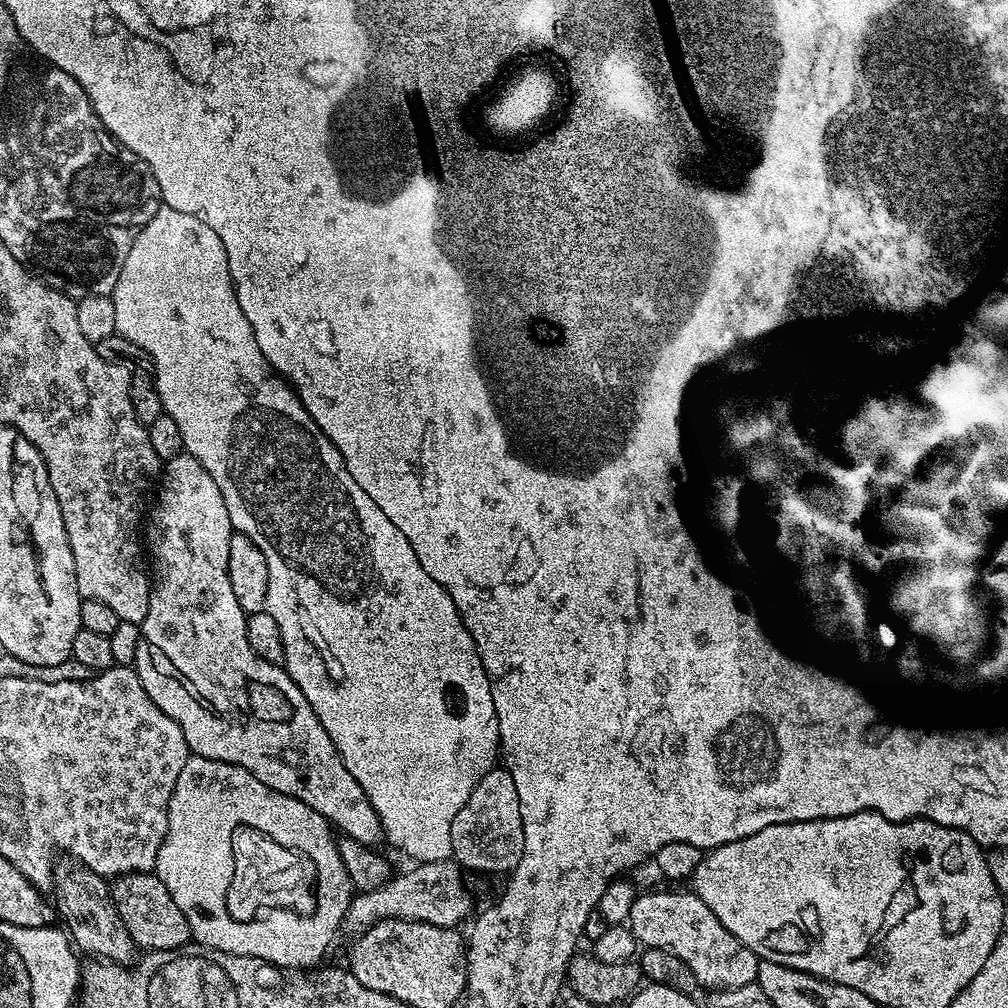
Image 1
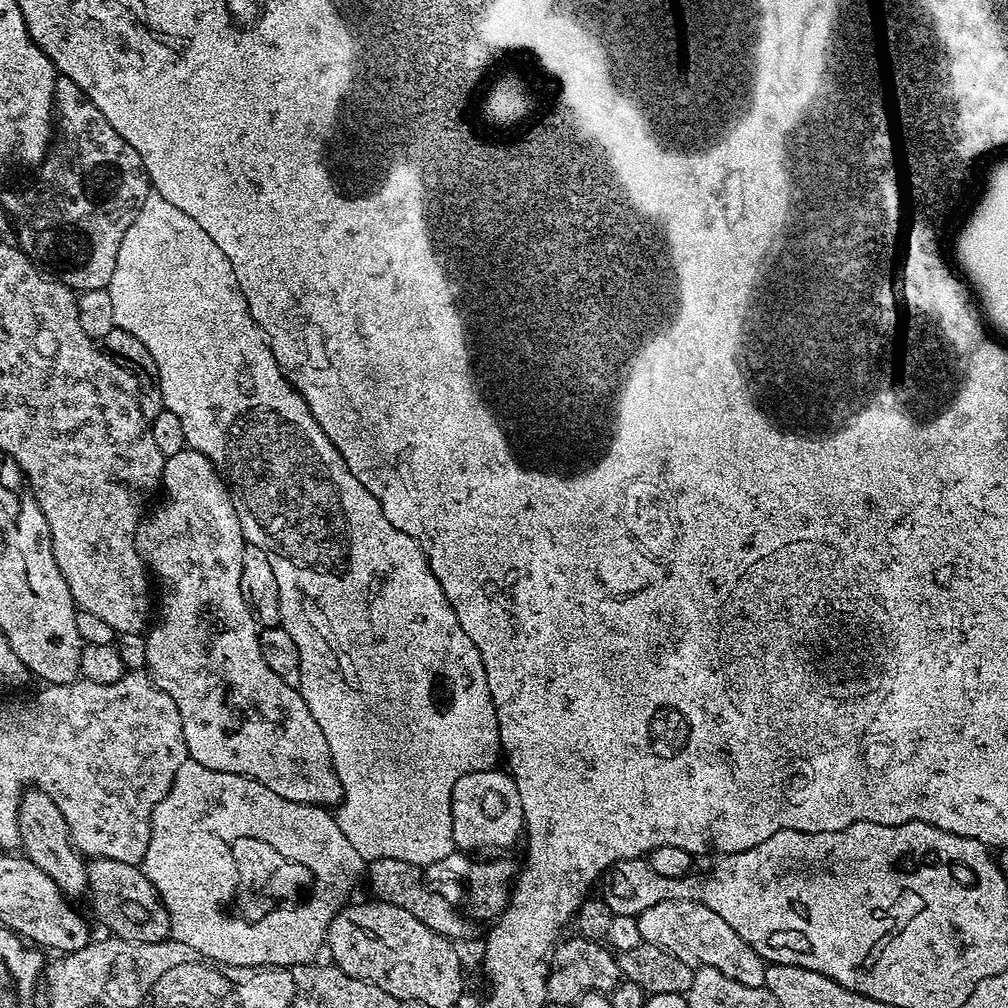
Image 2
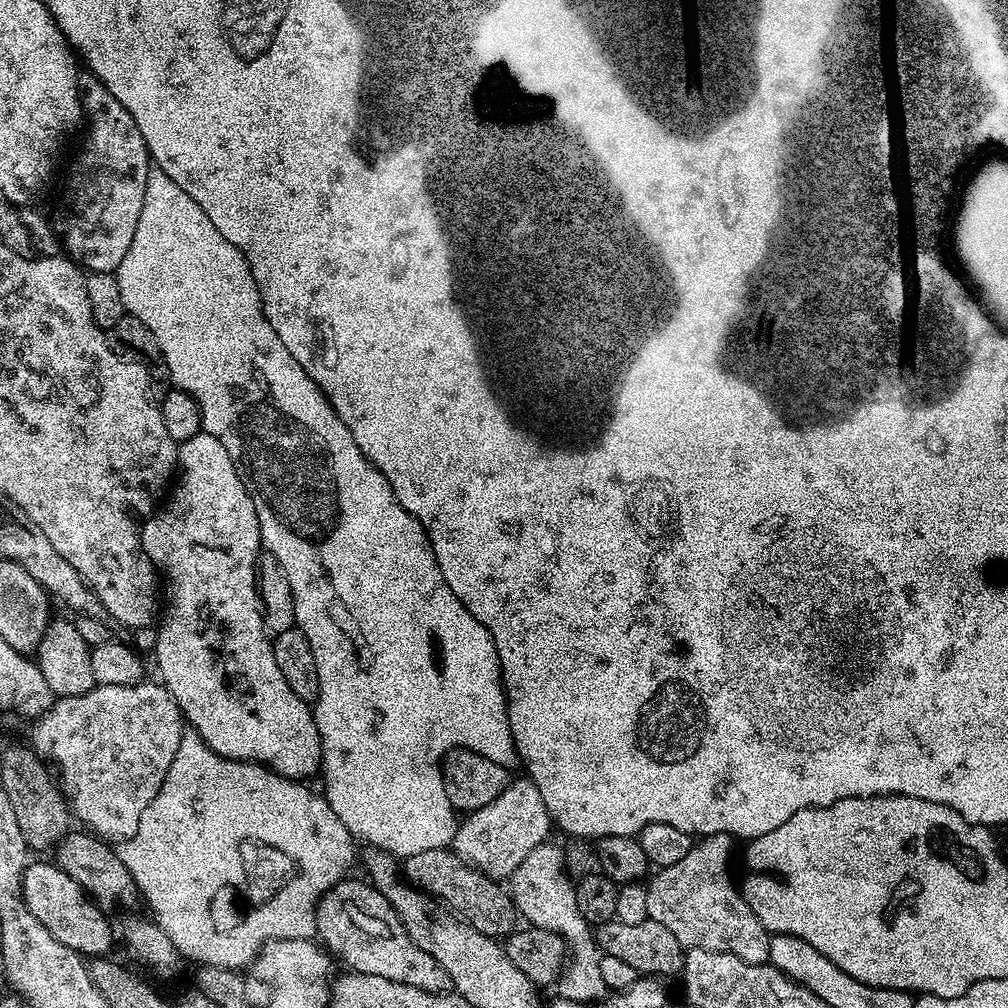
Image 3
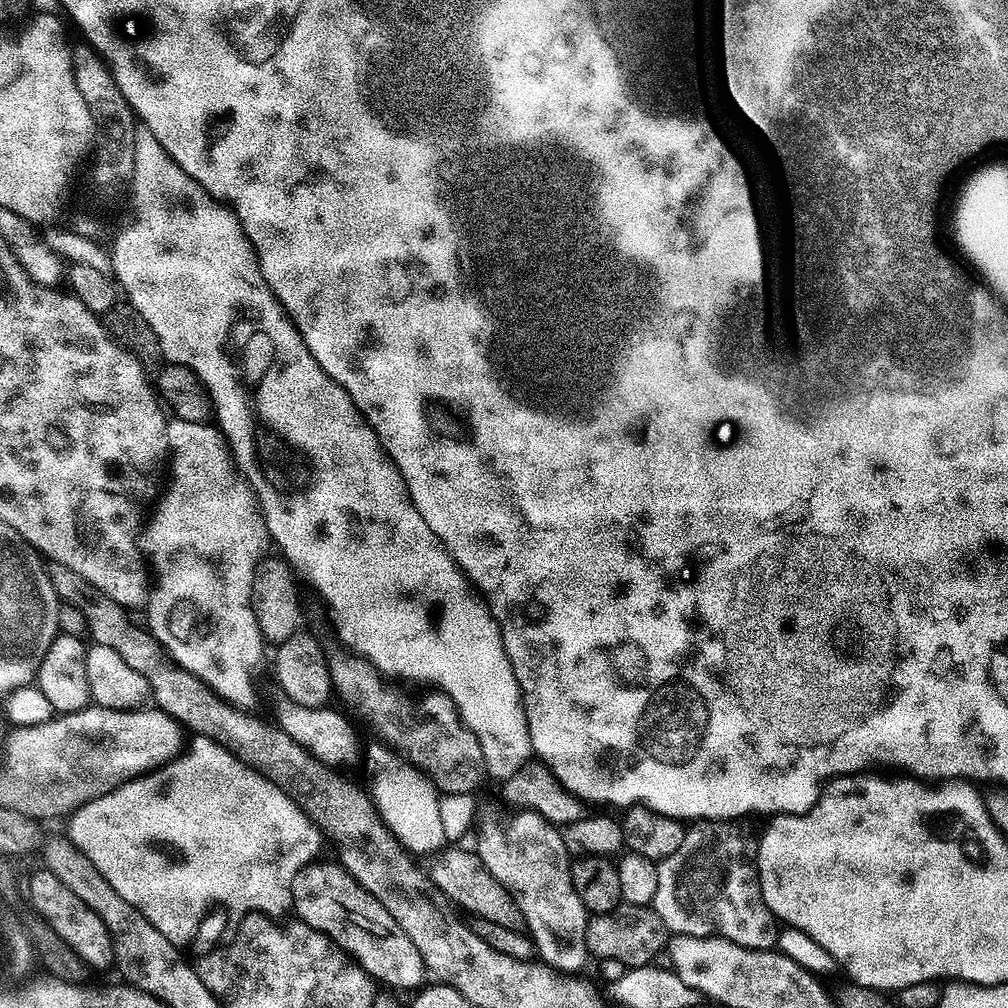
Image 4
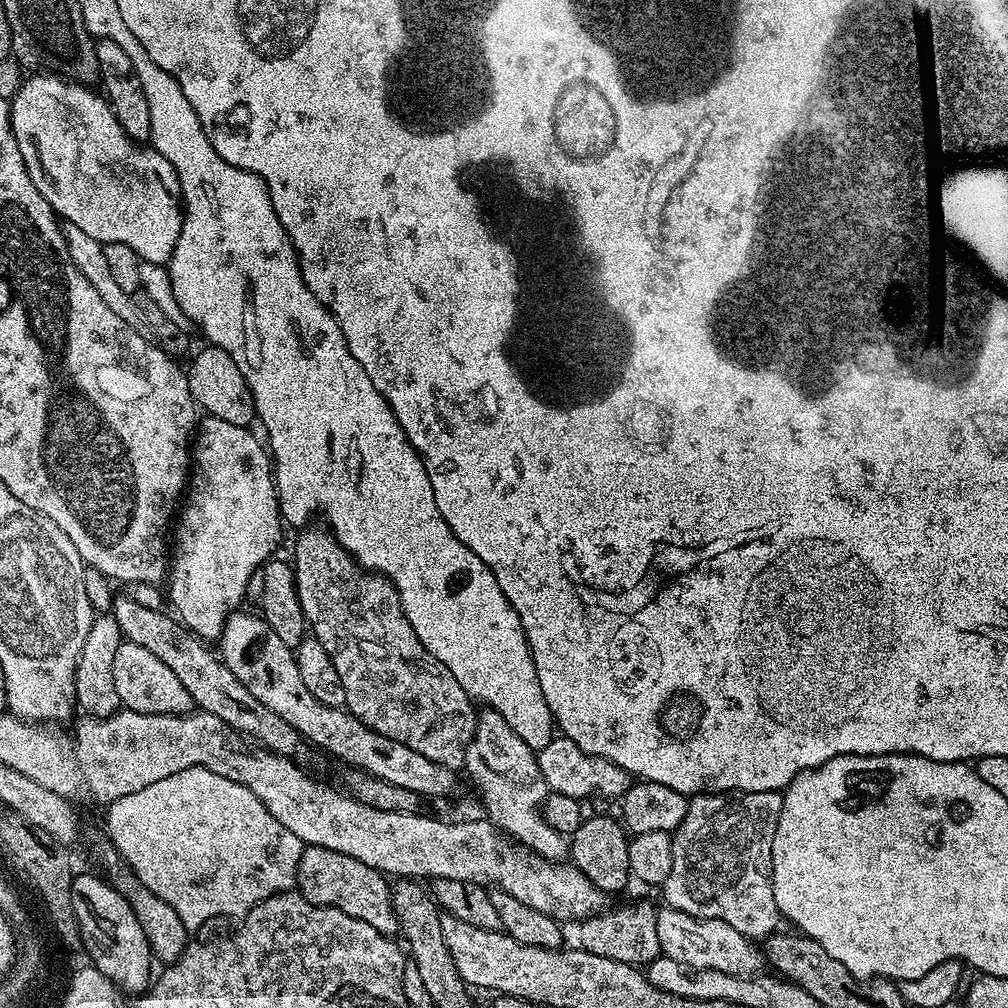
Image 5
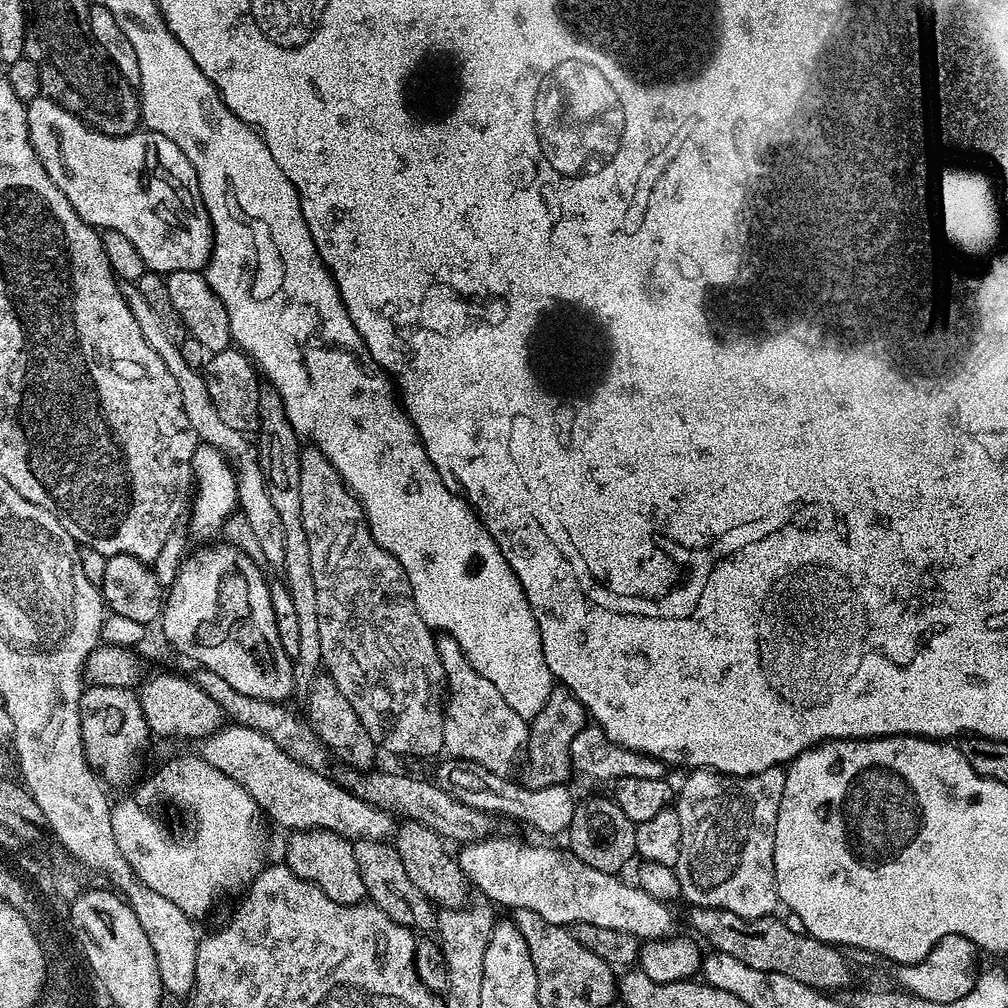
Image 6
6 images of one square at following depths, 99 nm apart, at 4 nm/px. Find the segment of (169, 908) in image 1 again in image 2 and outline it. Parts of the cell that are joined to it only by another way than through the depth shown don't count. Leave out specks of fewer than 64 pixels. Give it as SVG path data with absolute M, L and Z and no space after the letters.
M100 856L89 859L87 866L87 895L92 896L92 908L111 935L138 942L169 939L172 930L170 914L143 867Z

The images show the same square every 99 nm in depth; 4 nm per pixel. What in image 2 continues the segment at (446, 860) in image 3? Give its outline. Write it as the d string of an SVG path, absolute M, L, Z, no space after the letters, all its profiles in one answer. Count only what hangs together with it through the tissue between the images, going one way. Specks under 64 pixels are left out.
M377 855L367 865L366 881L368 880L369 886L372 887L371 895L375 899L387 900L389 904L397 904L404 910L410 910L416 918L440 936L447 936L454 942L470 939L476 932L475 926L442 893L420 884L420 872L421 869L417 865L402 862L402 858Z

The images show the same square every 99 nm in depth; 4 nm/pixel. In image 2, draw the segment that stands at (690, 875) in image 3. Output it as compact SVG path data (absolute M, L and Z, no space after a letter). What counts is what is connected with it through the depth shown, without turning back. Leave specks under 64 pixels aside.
M665 898L659 902L652 903L644 912L641 912L636 925L640 931L641 941L657 944L660 948L665 948L667 952L672 952L682 962L693 966L709 966L717 968L720 972L725 972L727 976L733 976L738 982L746 986L761 987L765 983L764 971L766 960L760 957L761 953L752 945L737 934L734 926L708 908L707 905L699 902L687 902L683 904L680 898Z

